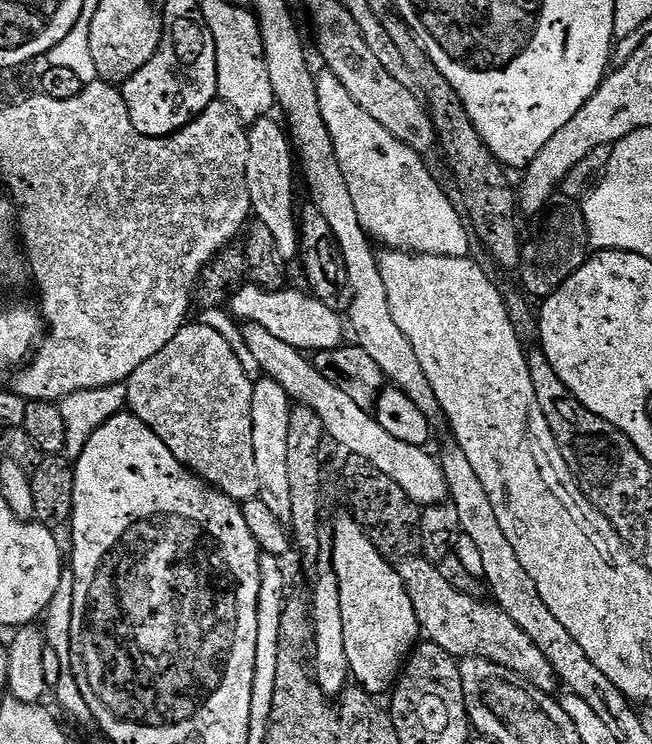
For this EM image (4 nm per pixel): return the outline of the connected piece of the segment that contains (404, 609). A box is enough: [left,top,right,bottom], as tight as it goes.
[330,514,421,698]

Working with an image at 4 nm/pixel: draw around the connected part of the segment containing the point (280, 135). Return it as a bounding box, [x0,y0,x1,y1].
[246,119,300,254]

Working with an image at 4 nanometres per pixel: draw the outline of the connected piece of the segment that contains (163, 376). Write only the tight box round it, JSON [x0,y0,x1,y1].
[126,322,260,502]

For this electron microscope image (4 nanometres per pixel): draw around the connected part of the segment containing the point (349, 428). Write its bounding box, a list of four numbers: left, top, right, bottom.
[242,324,448,505]

